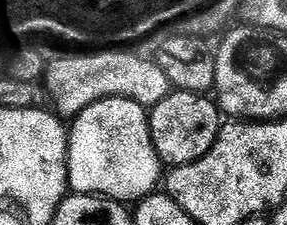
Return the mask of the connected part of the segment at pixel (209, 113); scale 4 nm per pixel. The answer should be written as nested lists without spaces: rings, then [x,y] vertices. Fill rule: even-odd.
[[[173,90],[150,109],[149,115],[153,146],[159,159],[167,166],[197,162],[205,154],[209,154],[213,142],[217,142],[219,137],[221,113],[218,103],[207,94]]]

